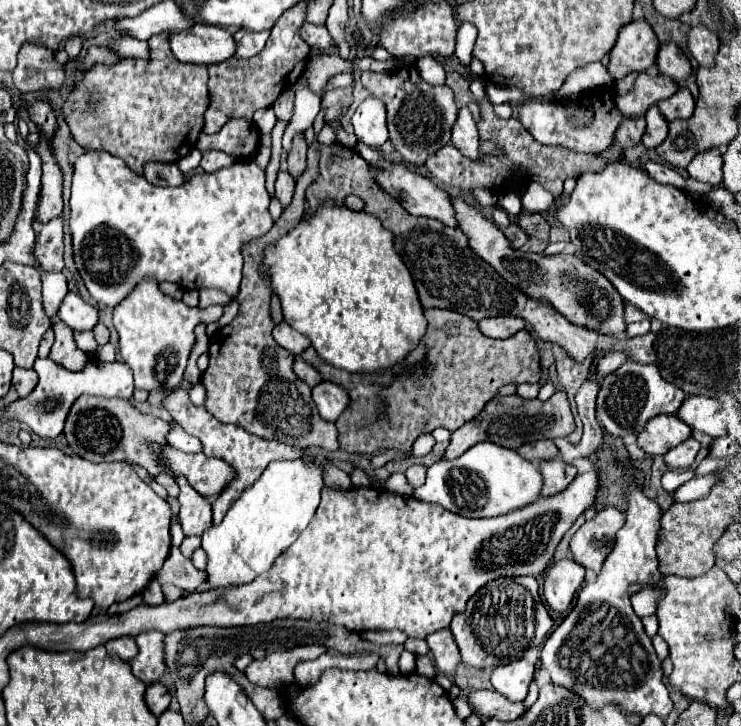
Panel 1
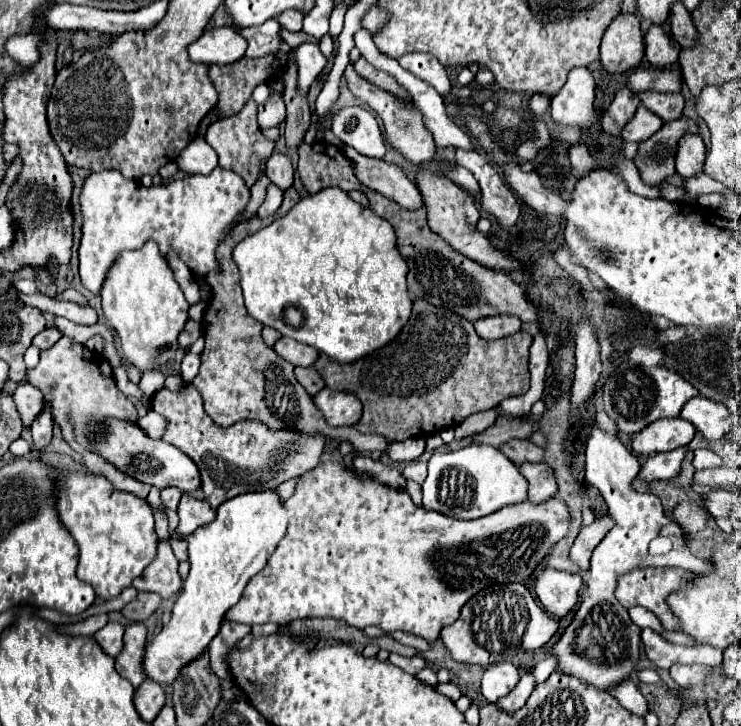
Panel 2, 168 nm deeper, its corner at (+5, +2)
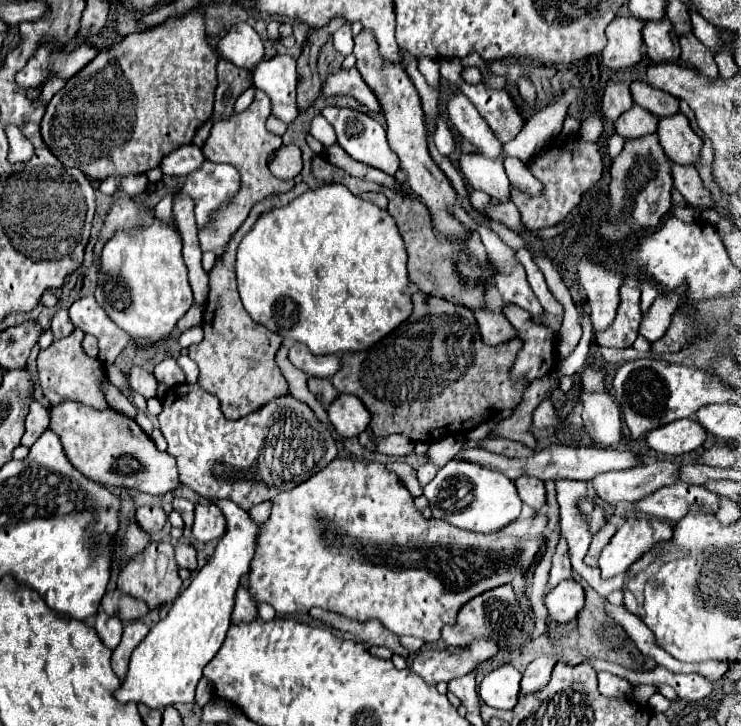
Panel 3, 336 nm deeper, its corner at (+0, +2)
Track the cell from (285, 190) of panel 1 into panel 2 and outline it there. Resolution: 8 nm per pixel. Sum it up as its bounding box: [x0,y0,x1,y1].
[266,153,294,191]

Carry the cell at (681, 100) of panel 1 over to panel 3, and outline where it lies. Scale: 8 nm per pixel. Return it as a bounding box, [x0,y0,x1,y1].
[631,81,679,119]

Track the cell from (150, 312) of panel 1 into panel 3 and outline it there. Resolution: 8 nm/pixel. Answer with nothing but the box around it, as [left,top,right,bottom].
[95,221,193,345]

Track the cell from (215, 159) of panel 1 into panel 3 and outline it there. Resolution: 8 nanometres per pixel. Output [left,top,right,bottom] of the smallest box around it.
[161,143,207,175]

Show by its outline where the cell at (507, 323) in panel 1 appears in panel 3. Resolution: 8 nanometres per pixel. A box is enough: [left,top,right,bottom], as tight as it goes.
[475,309,515,345]

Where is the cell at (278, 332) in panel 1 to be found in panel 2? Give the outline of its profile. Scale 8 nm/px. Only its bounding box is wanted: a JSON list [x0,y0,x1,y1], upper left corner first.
[274,337,318,367]

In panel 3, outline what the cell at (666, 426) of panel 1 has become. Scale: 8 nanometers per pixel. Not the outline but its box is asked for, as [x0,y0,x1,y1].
[647,419,707,455]

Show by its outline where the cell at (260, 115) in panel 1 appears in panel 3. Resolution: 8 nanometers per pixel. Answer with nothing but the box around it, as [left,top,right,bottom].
[253,55,299,123]

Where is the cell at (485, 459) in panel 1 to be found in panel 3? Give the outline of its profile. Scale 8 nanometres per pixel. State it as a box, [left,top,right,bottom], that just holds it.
[423,459,523,533]

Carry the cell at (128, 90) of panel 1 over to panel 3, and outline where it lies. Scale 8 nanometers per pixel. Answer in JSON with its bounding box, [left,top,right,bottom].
[41,7,219,181]

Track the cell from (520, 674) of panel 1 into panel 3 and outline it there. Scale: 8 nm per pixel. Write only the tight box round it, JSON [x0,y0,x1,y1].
[479,663,521,709]

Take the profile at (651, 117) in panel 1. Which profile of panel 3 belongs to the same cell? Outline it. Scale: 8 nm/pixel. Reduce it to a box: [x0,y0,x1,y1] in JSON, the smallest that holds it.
[615,105,659,139]

